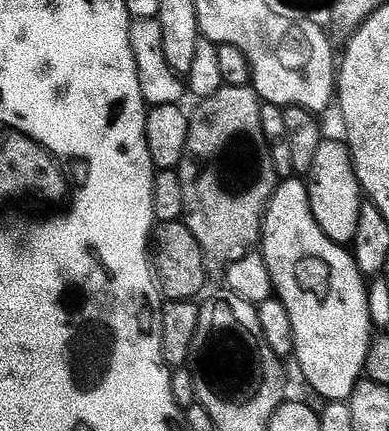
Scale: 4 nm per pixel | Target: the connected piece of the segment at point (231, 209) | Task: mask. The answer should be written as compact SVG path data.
M252 84L243 87L222 85L215 95L204 98L189 118L187 147L177 170L185 211L183 224L195 235L203 251L204 267L210 275L222 276L234 262L250 252L260 242L261 226L269 201L281 182L273 159L272 146L264 133L261 122L261 96Z

